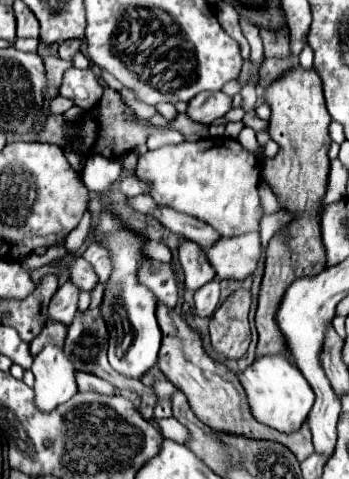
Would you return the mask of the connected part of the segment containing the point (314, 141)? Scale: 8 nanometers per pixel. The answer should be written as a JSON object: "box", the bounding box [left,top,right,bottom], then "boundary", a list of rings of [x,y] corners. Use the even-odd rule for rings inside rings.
{"box":[255,65,331,353],"boundary":[[[301,65],[285,71],[279,79],[275,79],[263,95],[265,103],[271,107],[269,133],[275,143],[279,143],[281,151],[277,157],[267,159],[263,163],[263,179],[273,187],[279,201],[285,209],[297,213],[297,219],[275,235],[267,247],[265,255],[265,275],[259,293],[259,307],[255,315],[257,333],[265,335],[265,345],[277,347],[277,353],[287,353],[281,331],[275,325],[275,311],[287,287],[299,277],[311,277],[319,274],[326,267],[325,249],[321,243],[319,229],[319,201],[325,195],[327,173],[329,173],[329,123],[331,115],[327,113],[321,77],[317,71],[303,69]]]}

